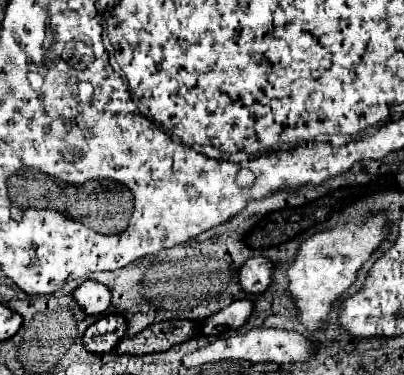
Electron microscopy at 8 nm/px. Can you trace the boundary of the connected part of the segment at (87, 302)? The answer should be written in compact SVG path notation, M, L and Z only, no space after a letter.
M86 280L84 284L80 284L74 290L74 298L78 300L78 304L86 310L86 314L102 314L106 312L106 308L110 306L110 298L112 292L108 290L108 286L94 282L94 280Z

